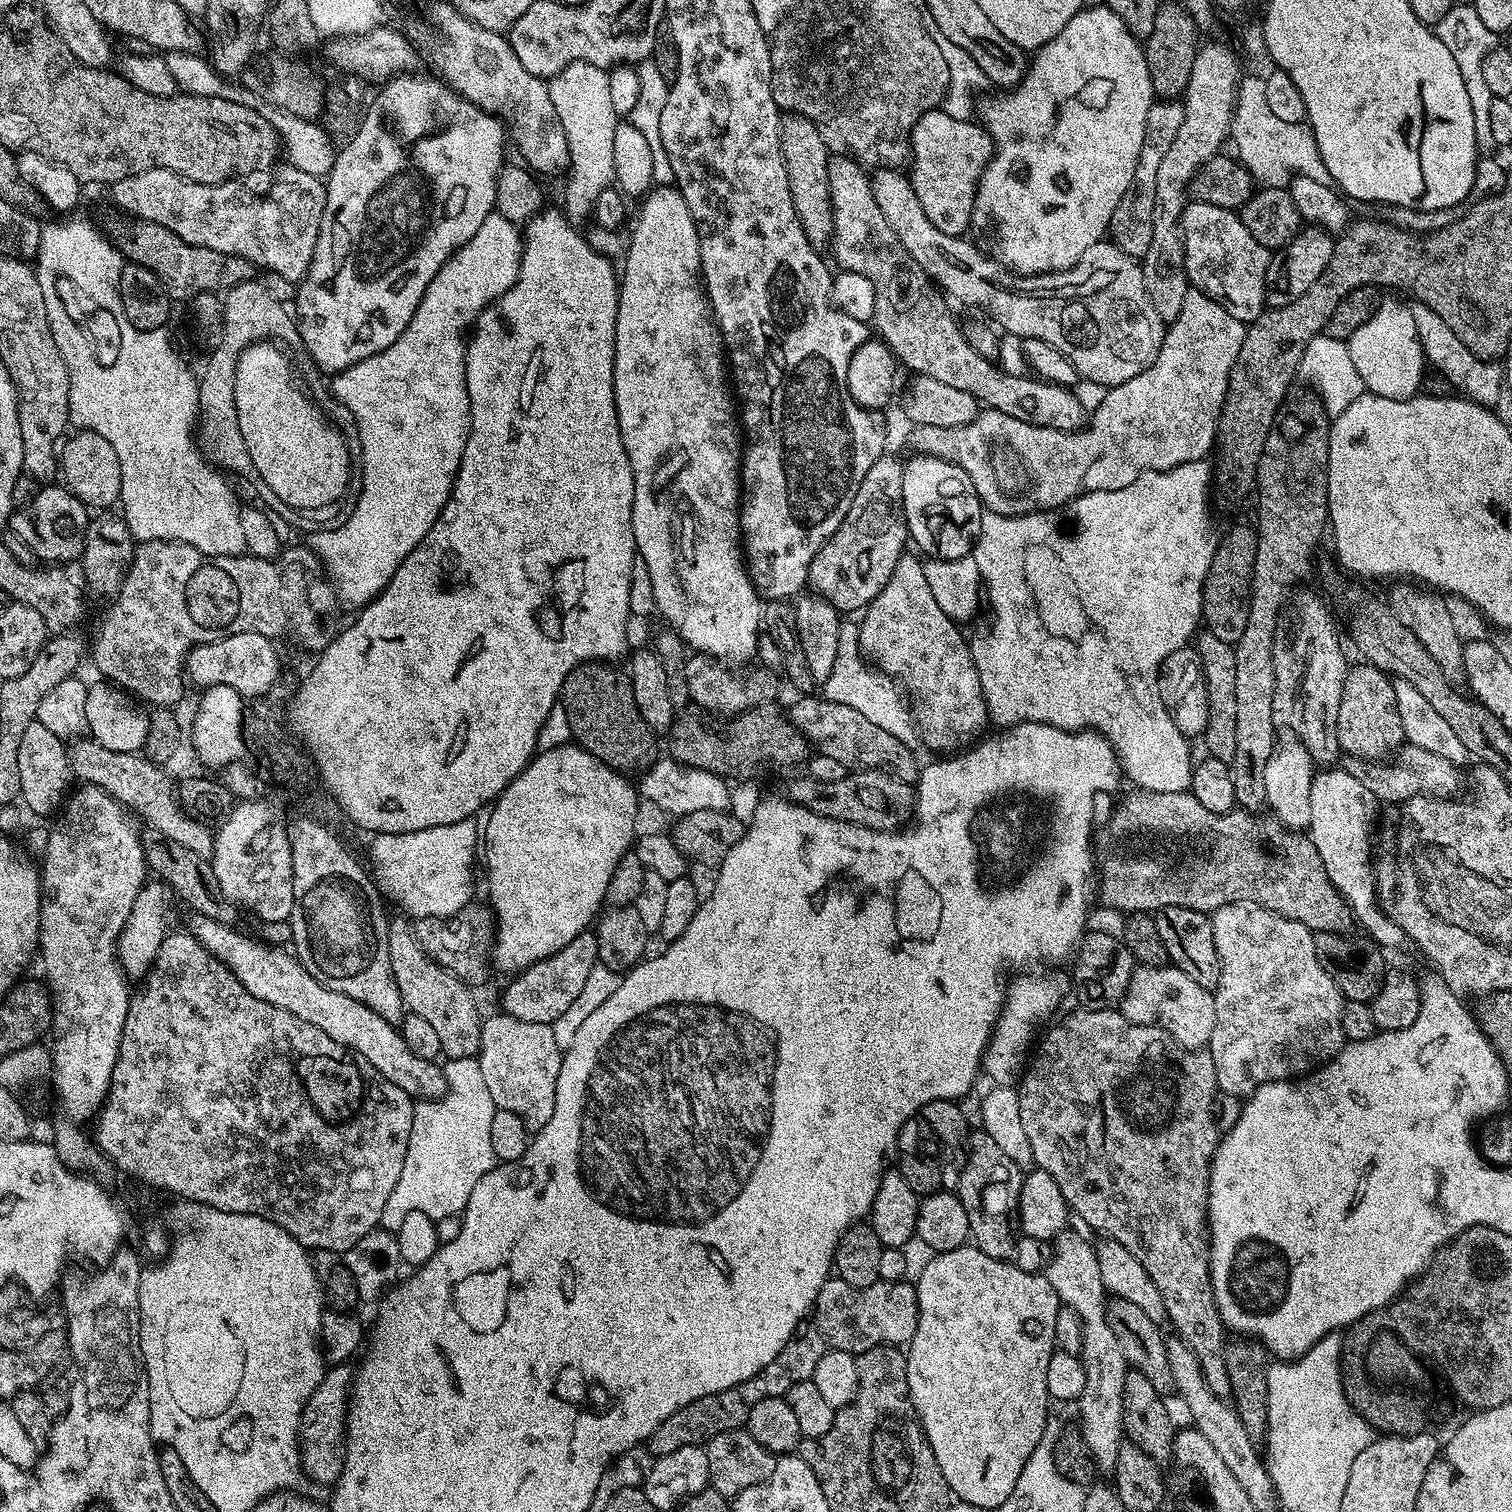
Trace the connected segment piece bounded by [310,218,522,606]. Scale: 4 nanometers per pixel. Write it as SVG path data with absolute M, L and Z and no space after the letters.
M489 218L482 222L482 226L478 226L478 234L474 234L474 238L463 244L442 270L434 274L418 310L414 310L400 337L386 346L386 350L331 377L333 394L352 415L356 432L360 435L358 495L356 507L340 527L317 531L310 547L324 563L324 571L343 603L345 600L355 606L366 605L388 585L390 578L394 578L394 570L402 566L406 554L426 538L452 492L470 426L470 398L464 377L466 337L480 311L506 294L518 278L522 236L516 228L513 221L503 218Z

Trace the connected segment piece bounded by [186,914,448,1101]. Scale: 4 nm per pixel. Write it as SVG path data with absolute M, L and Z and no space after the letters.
M195 914L189 917L187 931L235 974L253 1000L261 1000L294 1014L294 1018L302 1018L302 1022L310 1022L334 1042L346 1045L359 1059L374 1066L382 1078L394 1082L398 1090L406 1090L406 1094L417 1101L439 1100L447 1092L444 1069L436 1060L414 1054L403 1041L401 1029L374 1014L362 1002L322 986L322 982L311 976L287 947L273 946L259 938L251 940L235 932L237 929L233 925L214 922L212 918Z

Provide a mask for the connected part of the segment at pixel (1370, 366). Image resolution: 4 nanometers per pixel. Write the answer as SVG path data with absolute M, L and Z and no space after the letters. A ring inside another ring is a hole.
M1384 299L1375 313L1346 342L1365 389L1373 396L1408 401L1421 391L1426 361L1412 309L1396 300Z

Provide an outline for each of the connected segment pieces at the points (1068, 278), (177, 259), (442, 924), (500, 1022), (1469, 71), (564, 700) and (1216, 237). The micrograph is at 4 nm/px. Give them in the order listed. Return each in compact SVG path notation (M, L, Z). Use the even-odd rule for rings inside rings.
M884 166L871 173L874 202L890 222L890 230L898 234L898 242L906 246L906 254L922 266L939 291L960 304L981 308L983 315L989 321L997 320L1005 333L1048 342L1076 367L1077 377L1085 376L1096 384L1125 384L1154 362L1166 325L1146 294L1144 270L1137 257L1127 256L1105 238L1090 246L1073 268L1038 276L1017 274L997 264L971 239L942 234L926 218L911 179L896 172Z
M133 219L132 224L120 224L116 228L114 243L131 263L140 264L156 275L173 301L191 302L204 292L227 290L247 280L256 280L258 269L246 258L227 256L190 242L182 242L174 230L158 226L149 220Z
M473 902L458 914L442 918L422 918L414 924L414 935L420 949L450 974L454 974L469 986L477 986L488 976L492 958L492 946L496 939L494 913L487 903Z
M507 1014L499 1015L489 1020L487 1017L480 1026L478 1059L482 1079L497 1109L516 1114L529 1129L538 1130L546 1126L546 1122L550 1122L550 1114L554 1114L562 1045L554 1042L554 1030L550 1024L522 1022Z
M1453 3L1452 8L1439 22L1434 25L1434 31L1442 42L1446 42L1446 50L1454 54L1454 62L1458 62L1458 70L1462 70L1462 78L1466 82L1466 94L1470 97L1470 110L1474 110L1474 130L1476 131L1476 142L1481 149L1491 149L1494 138L1490 134L1490 102L1493 96L1486 82L1482 79L1482 62L1486 54L1490 54L1492 48L1497 47L1497 33L1486 30L1482 18L1478 18L1475 7L1471 3Z
M608 662L580 664L562 682L558 704L565 710L571 739L614 771L640 774L657 761L658 736L642 722L642 714L638 714L638 702L634 702L627 671L619 672Z
M1189 202L1184 205L1180 219L1180 234L1184 238L1184 270L1195 291L1206 293L1215 304L1221 304L1227 312L1234 314L1234 318L1245 322L1256 320L1266 311L1266 270L1272 261L1272 252L1246 230L1233 209L1210 206L1206 202Z

